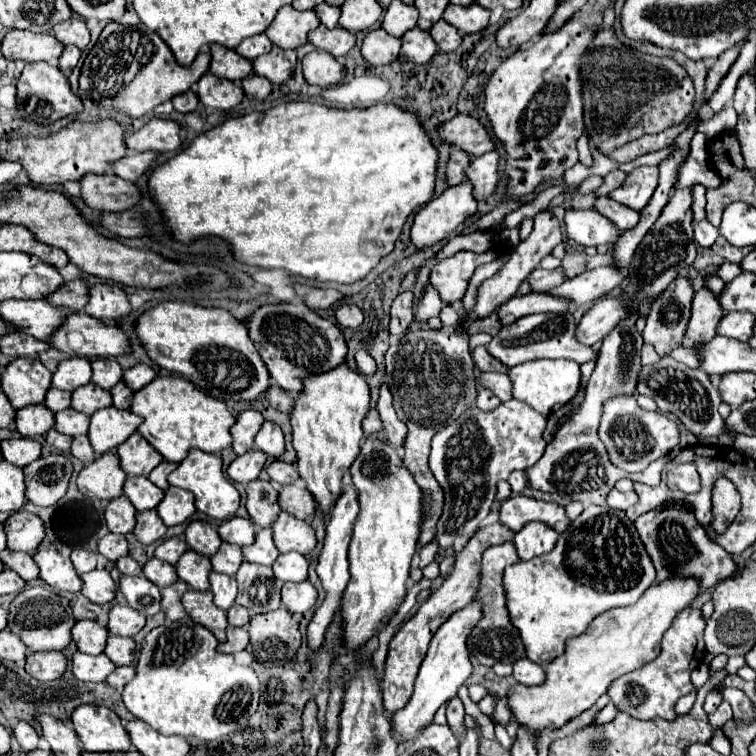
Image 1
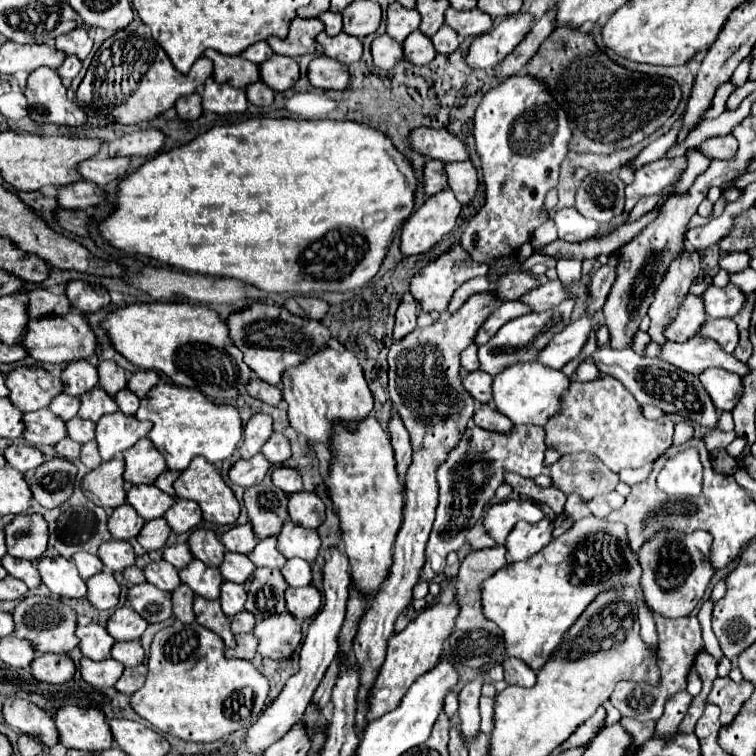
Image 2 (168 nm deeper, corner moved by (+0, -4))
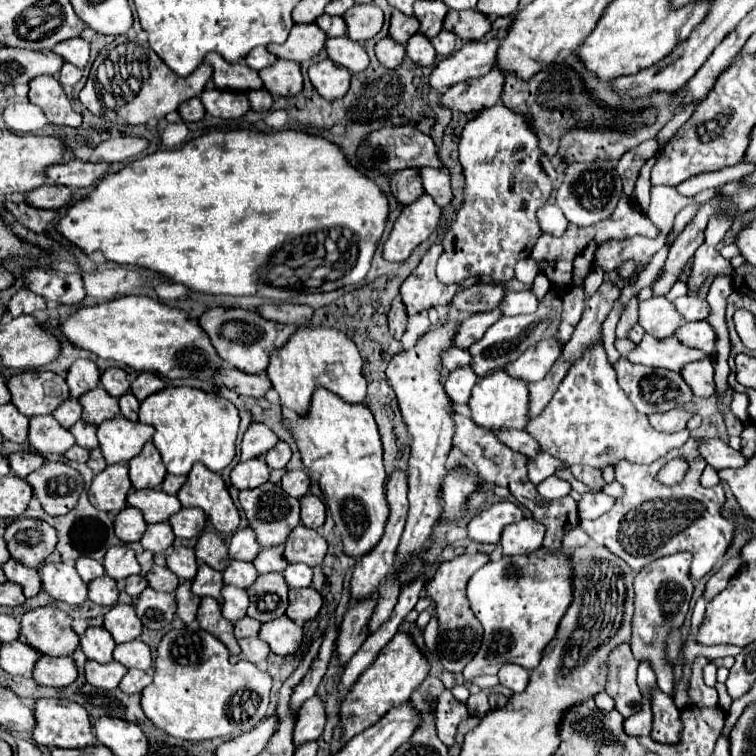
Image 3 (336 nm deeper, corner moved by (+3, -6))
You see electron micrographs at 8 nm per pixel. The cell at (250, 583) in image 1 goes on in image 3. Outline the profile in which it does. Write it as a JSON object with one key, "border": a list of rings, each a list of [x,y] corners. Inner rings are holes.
{"border":[[[262,574],[252,586],[246,588],[250,606],[248,616],[260,622],[270,622],[284,616],[288,606],[288,584],[282,574]]]}

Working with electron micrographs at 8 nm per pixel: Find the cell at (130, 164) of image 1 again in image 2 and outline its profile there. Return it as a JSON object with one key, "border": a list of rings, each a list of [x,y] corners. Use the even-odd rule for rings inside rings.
{"border":[[[91,158],[91,160],[83,160],[83,164],[79,164],[77,172],[81,174],[81,178],[97,184],[97,186],[105,186],[113,180],[121,180],[129,170],[129,158]]]}

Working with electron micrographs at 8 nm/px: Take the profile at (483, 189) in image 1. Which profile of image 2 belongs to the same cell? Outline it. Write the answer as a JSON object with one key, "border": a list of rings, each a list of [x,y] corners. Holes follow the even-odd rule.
{"border":[[[469,160],[465,162],[451,162],[445,164],[447,172],[447,186],[455,192],[455,198],[465,204],[475,196],[477,190],[477,172]]]}

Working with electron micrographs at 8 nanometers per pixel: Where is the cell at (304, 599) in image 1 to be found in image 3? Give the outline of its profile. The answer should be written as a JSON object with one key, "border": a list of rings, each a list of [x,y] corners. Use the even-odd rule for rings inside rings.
{"border":[[[308,586],[300,590],[290,590],[286,616],[292,618],[296,624],[302,626],[304,622],[316,618],[320,608],[322,608],[322,596],[314,588]]]}

